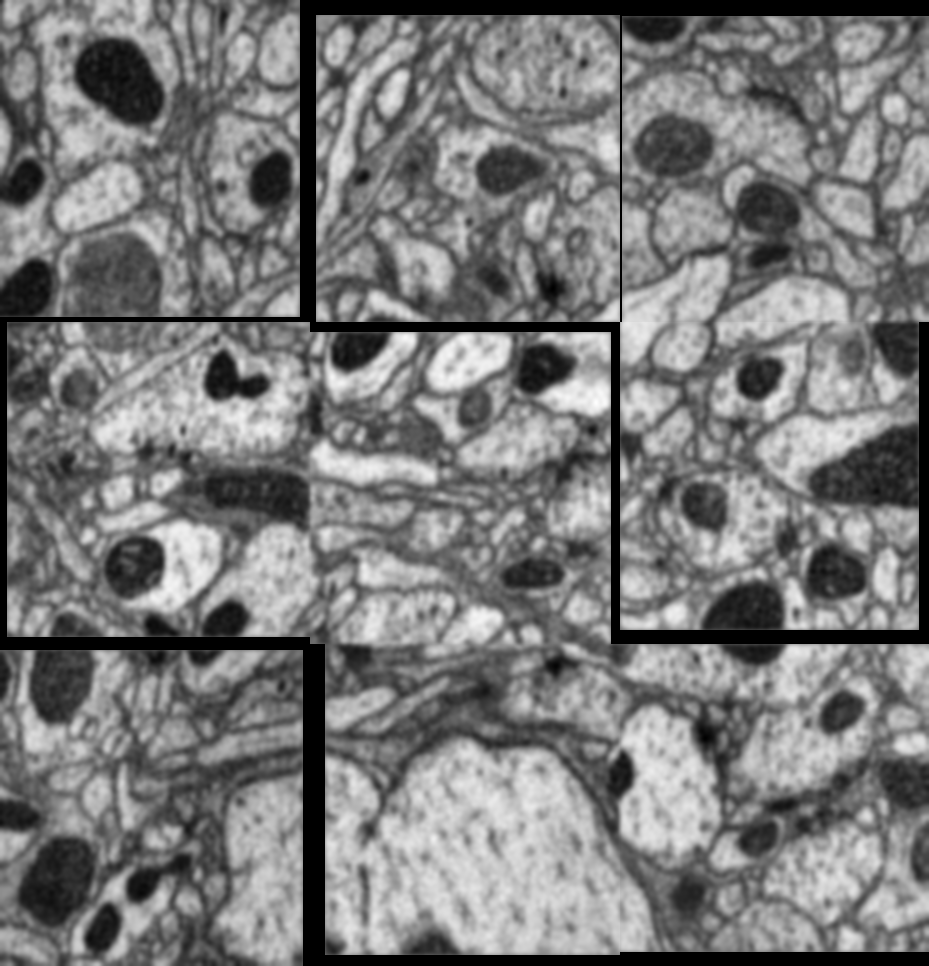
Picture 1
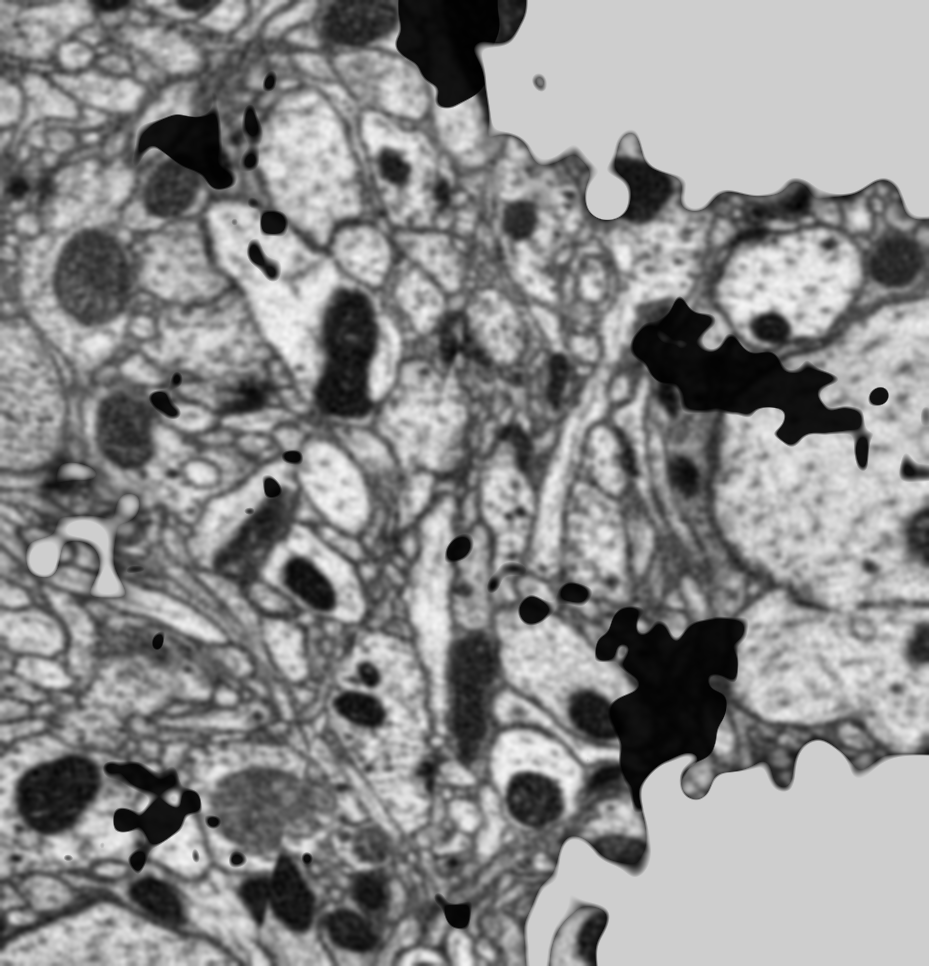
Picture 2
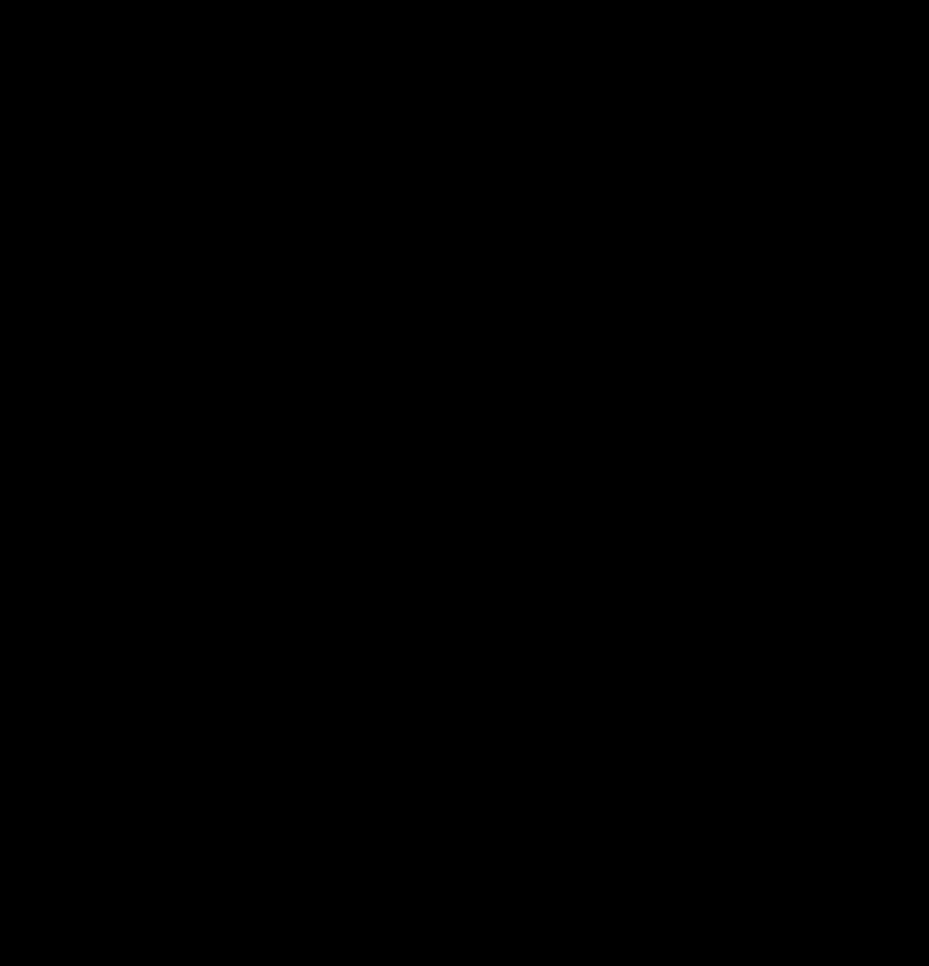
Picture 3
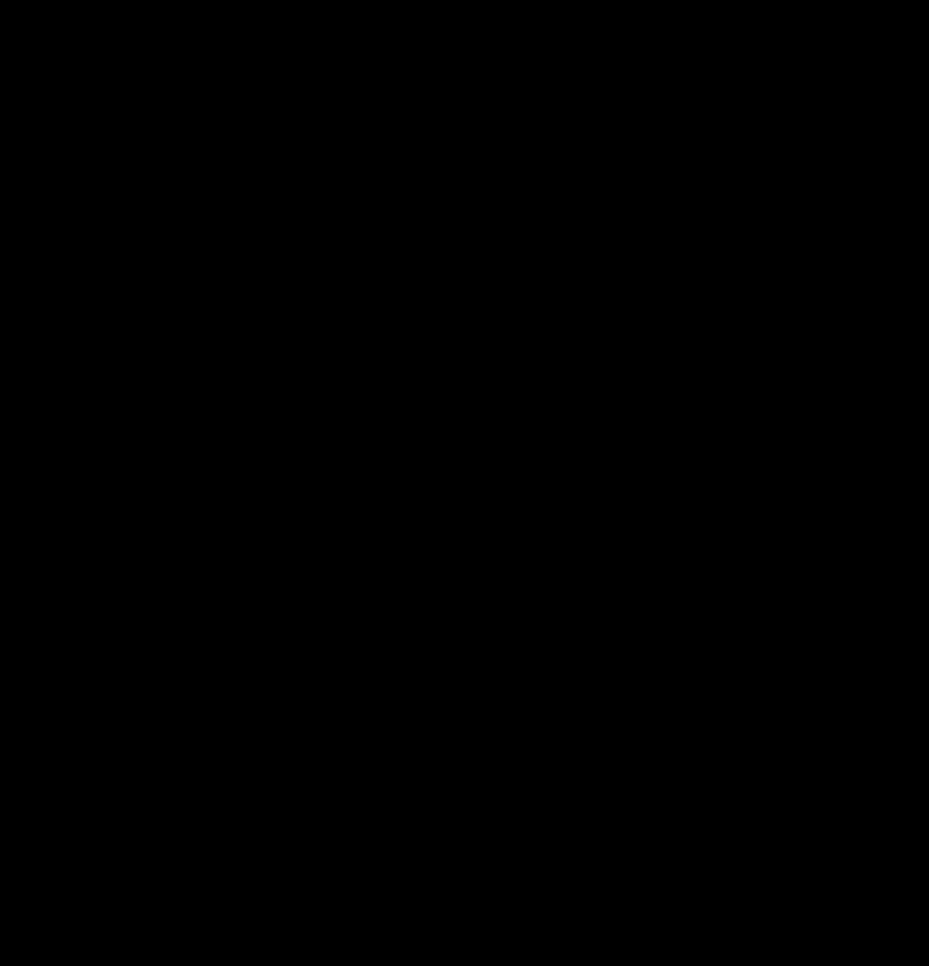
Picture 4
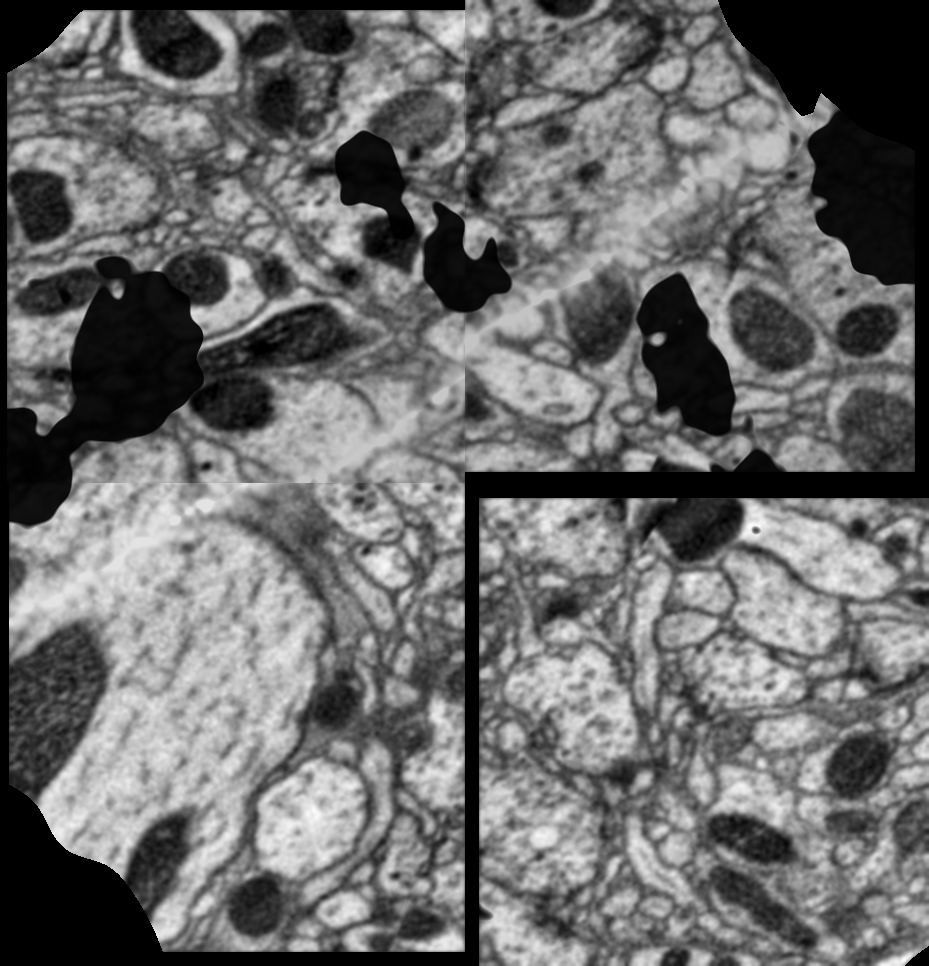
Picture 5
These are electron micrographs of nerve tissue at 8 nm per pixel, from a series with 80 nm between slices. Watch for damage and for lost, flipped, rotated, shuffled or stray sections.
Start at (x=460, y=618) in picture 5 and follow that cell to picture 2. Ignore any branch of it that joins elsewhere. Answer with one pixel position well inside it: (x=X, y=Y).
(x=587, y=348)

